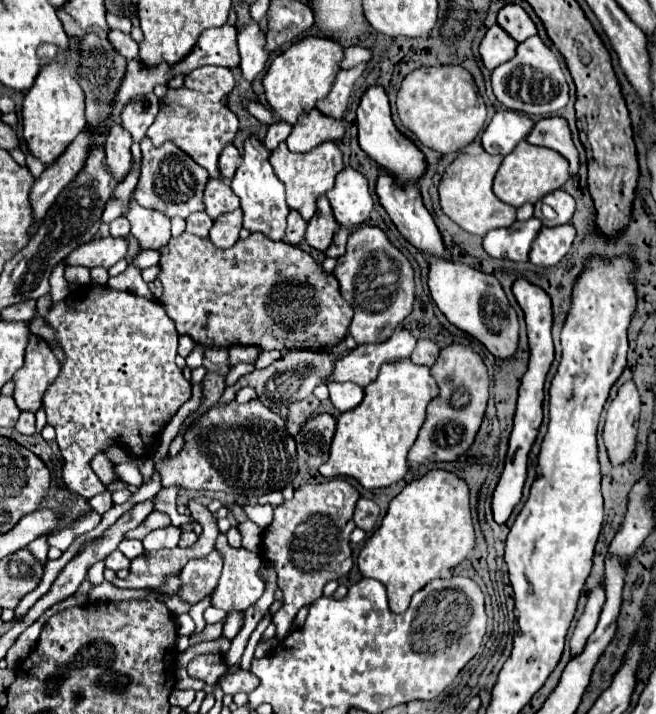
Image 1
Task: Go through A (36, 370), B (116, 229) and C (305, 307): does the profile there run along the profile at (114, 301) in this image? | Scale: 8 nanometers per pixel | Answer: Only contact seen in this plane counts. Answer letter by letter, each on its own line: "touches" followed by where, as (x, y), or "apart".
A: touches (50, 383)
B: apart
C: touches (169, 316)

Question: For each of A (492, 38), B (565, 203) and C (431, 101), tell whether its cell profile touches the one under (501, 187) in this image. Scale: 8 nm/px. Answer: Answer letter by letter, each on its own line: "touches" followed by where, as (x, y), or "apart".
A: apart
B: touches (546, 193)
C: apart

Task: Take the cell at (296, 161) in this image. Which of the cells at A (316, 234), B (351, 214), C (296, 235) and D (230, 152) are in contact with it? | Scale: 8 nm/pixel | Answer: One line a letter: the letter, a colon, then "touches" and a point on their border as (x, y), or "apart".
A: touches (316, 206)
B: touches (334, 181)
C: touches (299, 214)
D: apart

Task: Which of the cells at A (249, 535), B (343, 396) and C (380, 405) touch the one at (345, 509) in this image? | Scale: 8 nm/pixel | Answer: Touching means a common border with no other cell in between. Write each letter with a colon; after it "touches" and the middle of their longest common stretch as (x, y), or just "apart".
A: touches (261, 541)
B: apart
C: touches (336, 477)

